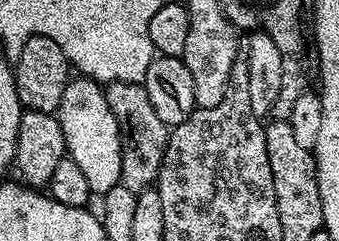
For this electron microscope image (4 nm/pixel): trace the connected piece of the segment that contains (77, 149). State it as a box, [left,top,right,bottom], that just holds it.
[56,77,122,196]

